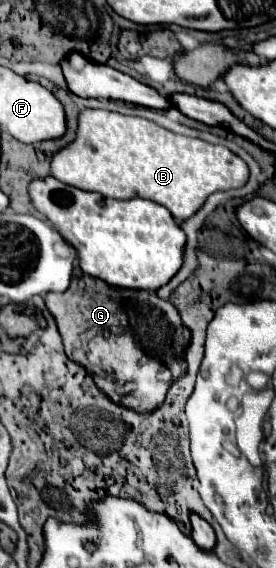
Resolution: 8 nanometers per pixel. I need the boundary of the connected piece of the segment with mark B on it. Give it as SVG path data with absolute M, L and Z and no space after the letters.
M86 109L80 113L80 119L78 119L76 141L70 147L58 151L58 155L54 157L52 175L66 185L74 185L82 191L96 191L96 193L102 193L104 197L150 199L154 203L168 207L174 219L186 221L206 203L208 195L216 191L244 187L250 173L248 173L248 165L224 145L212 145L202 139L172 133L168 129L162 129L154 121L148 121L142 117L126 117L114 111L102 111L102 109Z

